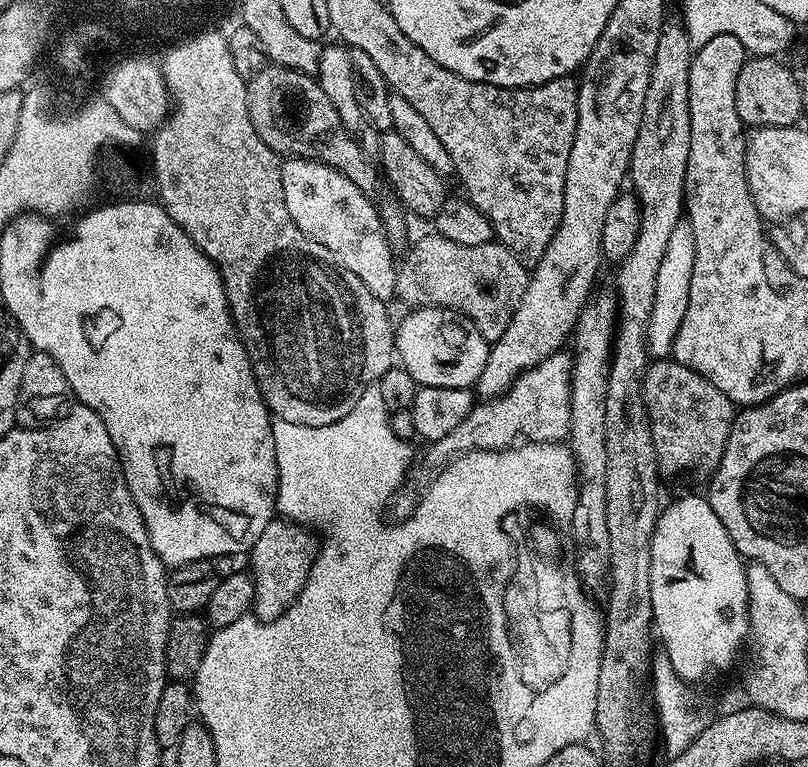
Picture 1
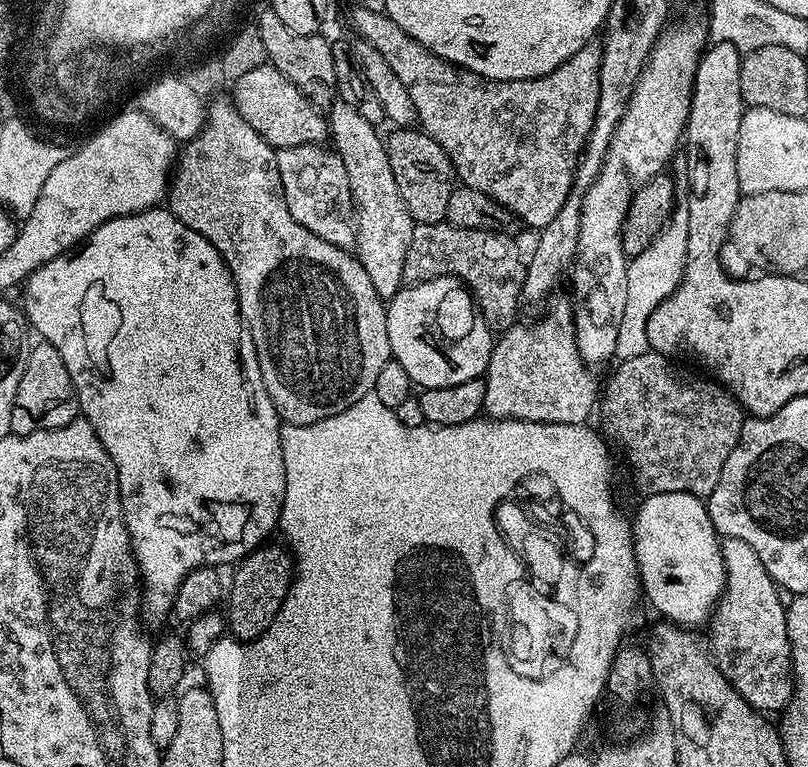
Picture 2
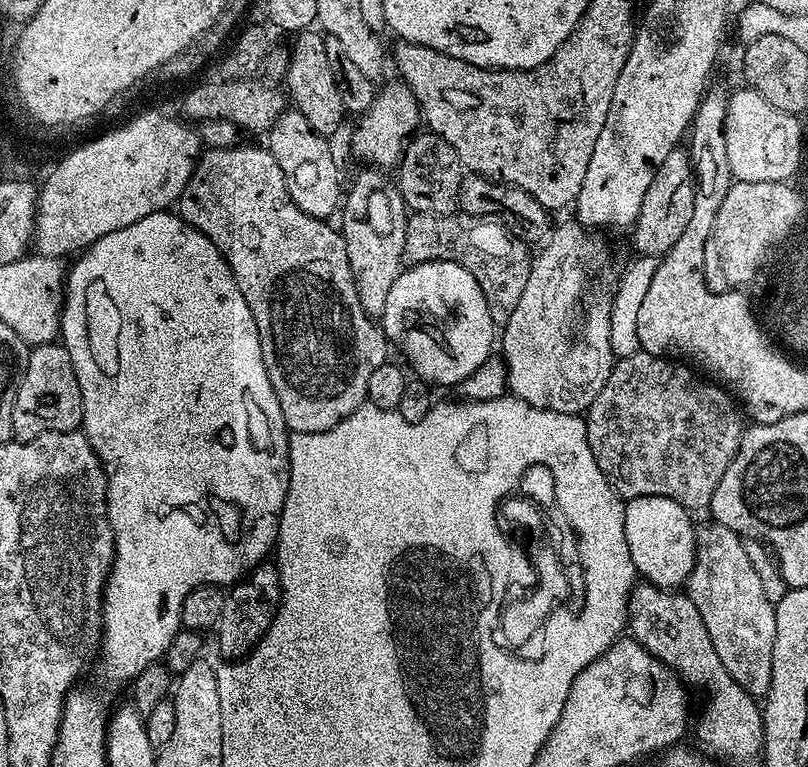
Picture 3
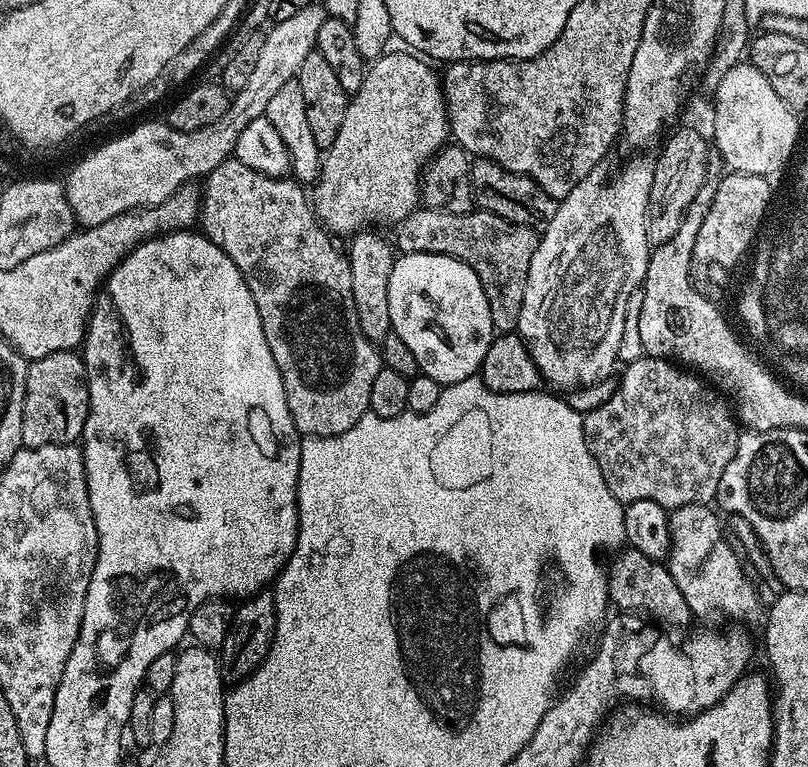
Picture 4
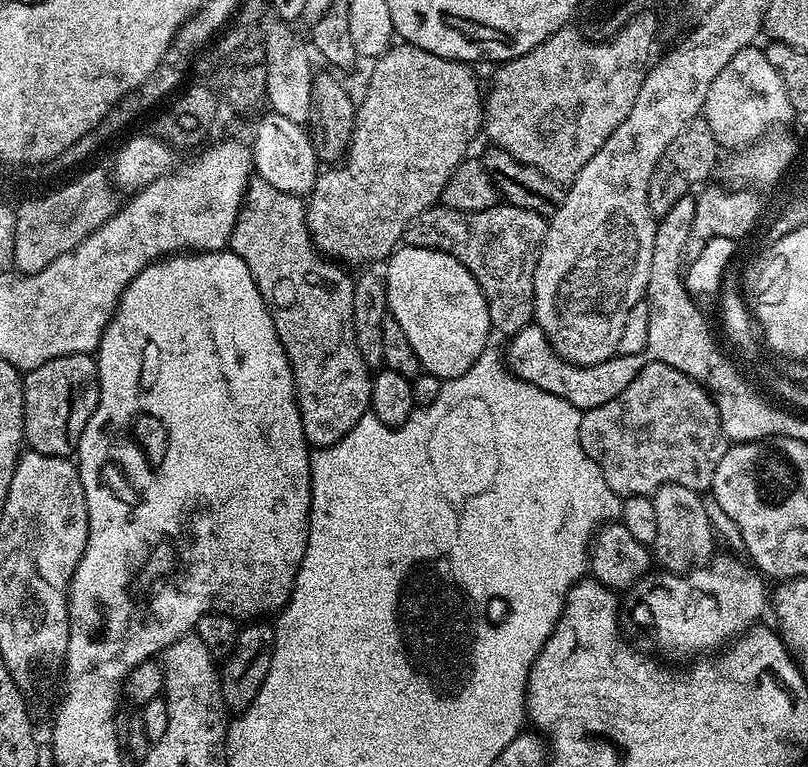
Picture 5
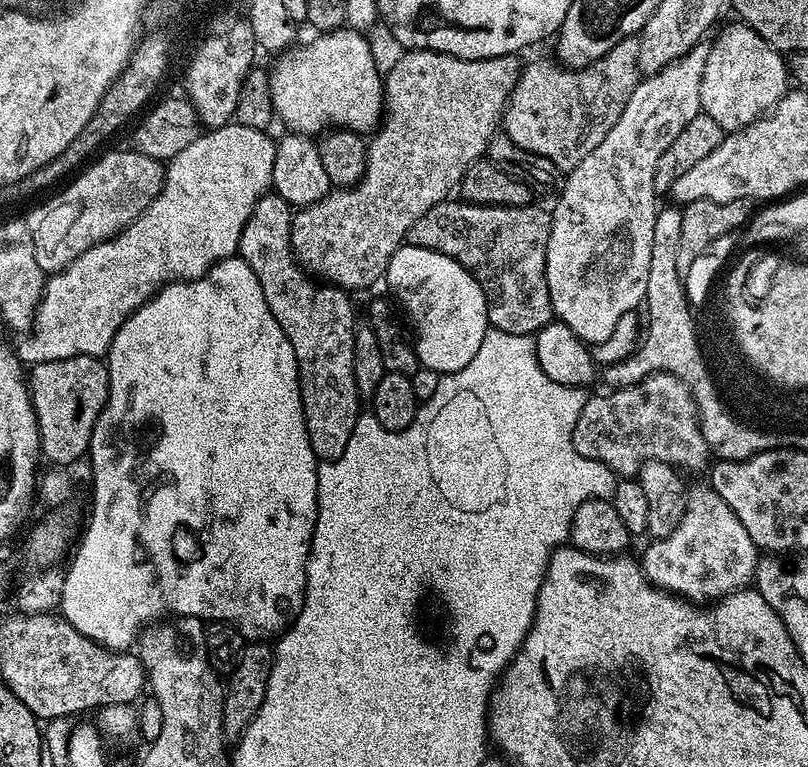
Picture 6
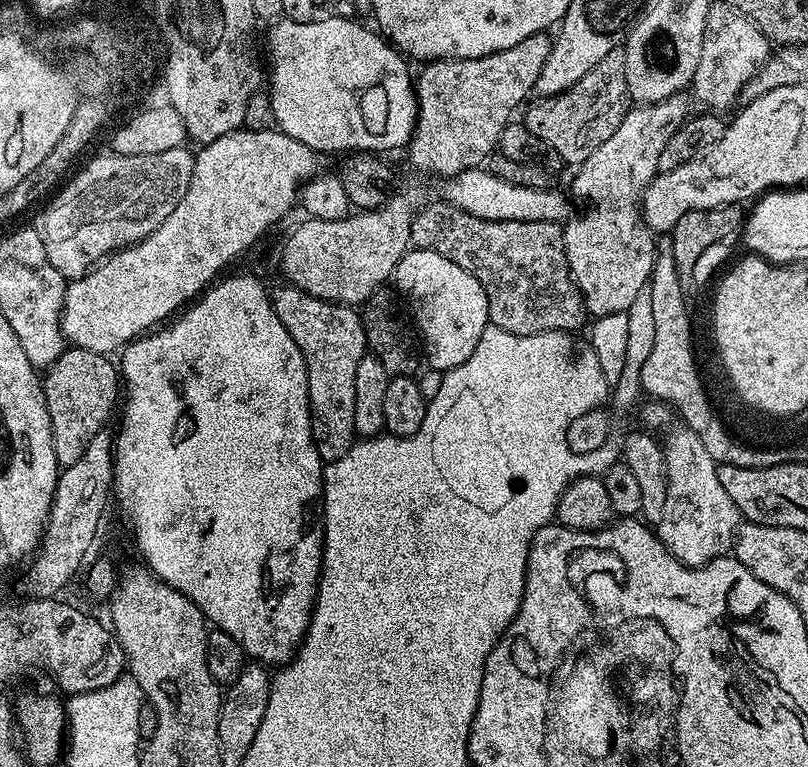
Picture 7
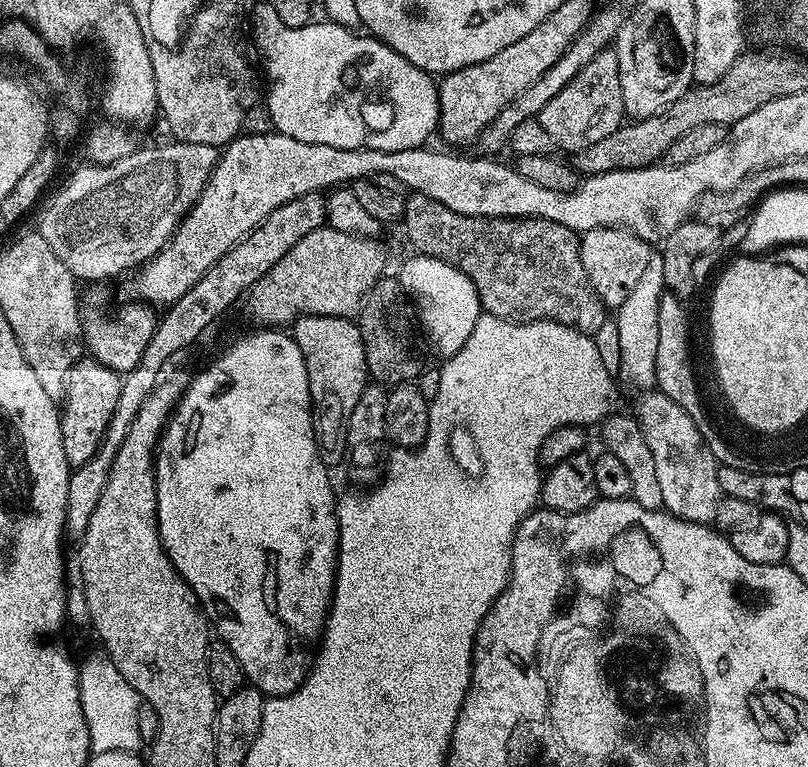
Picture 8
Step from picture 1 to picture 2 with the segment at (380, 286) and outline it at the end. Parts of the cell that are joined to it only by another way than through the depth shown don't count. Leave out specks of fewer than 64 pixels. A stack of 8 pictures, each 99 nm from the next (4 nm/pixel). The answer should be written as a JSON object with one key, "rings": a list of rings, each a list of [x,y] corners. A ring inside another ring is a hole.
{"rings":[[[323,143],[303,144],[276,149],[276,161],[290,214],[294,214],[296,221],[306,226],[310,234],[318,234],[318,238],[339,248],[351,249],[356,243],[354,205],[350,178],[340,155]]]}

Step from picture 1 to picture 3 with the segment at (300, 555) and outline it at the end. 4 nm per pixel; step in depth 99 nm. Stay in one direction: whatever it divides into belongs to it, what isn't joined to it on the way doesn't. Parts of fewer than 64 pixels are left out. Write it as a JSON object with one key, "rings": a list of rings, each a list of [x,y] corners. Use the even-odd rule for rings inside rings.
{"rings":[[[275,563],[256,565],[243,580],[227,589],[222,606],[222,618],[214,635],[220,643],[220,652],[225,661],[243,660],[264,637],[264,632],[274,622],[280,605],[280,575]]]}

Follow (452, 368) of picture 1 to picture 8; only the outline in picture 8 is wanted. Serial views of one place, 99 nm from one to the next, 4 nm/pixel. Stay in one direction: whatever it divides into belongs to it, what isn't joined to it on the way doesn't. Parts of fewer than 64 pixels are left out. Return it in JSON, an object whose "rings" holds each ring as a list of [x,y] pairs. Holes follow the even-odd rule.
{"rings":[[[412,254],[412,257],[401,266],[398,279],[414,305],[423,339],[425,336],[432,343],[433,350],[440,358],[458,354],[458,350],[466,346],[466,338],[470,338],[474,322],[478,322],[482,314],[474,282],[470,282],[470,278],[462,274],[462,270],[433,256],[419,254]]]}

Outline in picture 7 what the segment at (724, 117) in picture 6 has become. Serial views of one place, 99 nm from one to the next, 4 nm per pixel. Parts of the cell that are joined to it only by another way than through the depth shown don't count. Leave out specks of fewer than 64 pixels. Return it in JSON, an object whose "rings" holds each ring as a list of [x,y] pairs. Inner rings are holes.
{"rings":[[[714,2],[706,18],[706,30],[702,38],[702,54],[698,58],[698,70],[690,85],[693,92],[708,110],[724,110],[740,100],[740,92],[750,78],[770,55],[769,40],[758,30],[755,21],[731,8],[725,2]]]}

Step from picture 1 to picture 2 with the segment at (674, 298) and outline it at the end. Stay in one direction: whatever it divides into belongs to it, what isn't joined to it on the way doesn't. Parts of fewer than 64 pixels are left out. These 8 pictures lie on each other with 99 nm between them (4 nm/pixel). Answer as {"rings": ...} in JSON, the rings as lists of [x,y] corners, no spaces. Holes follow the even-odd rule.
{"rings":[[[677,199],[676,206],[672,209],[672,217],[660,231],[658,238],[654,238],[654,242],[650,242],[650,246],[646,246],[642,254],[629,259],[626,274],[626,310],[622,313],[622,326],[618,329],[618,346],[615,355],[617,361],[638,358],[638,354],[646,354],[650,351],[647,334],[650,314],[654,314],[656,307],[676,291],[680,279],[684,277],[684,267],[688,257],[689,226],[690,210],[687,199]]]}

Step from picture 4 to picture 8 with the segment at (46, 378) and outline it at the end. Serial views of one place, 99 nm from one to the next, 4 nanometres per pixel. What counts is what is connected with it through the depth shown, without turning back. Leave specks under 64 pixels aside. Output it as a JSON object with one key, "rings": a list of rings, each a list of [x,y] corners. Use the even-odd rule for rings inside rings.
{"rings":[[[91,358],[80,359],[70,370],[66,378],[66,394],[59,405],[62,450],[66,450],[66,462],[69,469],[90,462],[90,458],[98,450],[106,434],[106,426],[110,426],[114,405],[118,402],[121,379],[121,373],[110,370]]]}

